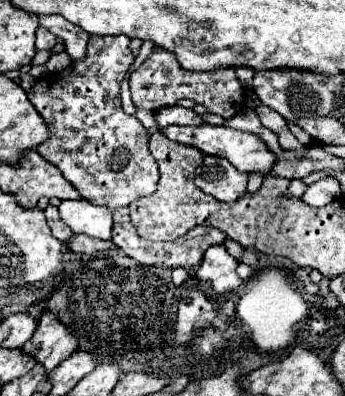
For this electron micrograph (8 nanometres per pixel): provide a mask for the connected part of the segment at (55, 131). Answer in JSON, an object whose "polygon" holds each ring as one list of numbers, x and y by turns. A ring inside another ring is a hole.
{"polygon":[[92,35,90,43,88,43,86,57,82,61,74,61,64,73,54,75,54,89,52,91,44,93,44,87,30,91,30,101,36,105,36,111,44,117,44,121,50,127,50,139,44,141,42,145,38,145,36,151,48,163,54,163,62,171,62,175,80,191,82,197,86,197,90,203,104,205,104,207,112,209,112,215,114,215,112,239,128,257,136,259,140,265,196,269,208,247,224,245,226,235,220,229,194,227,192,231,188,231,184,237,178,237,176,241,152,243,152,241,142,239,136,233,136,227,130,221,128,205,132,201,136,201,138,197,152,195,156,191,160,173,158,173,156,159,148,151,148,139,150,137,148,137,146,129,142,127,142,123,138,119,134,119,132,115,126,115,122,111,122,105,120,105,120,81,124,79,128,67,134,61,134,55,132,55,128,45,130,45,130,39,124,37,124,35,116,35,116,37,96,37,96,35]]}

